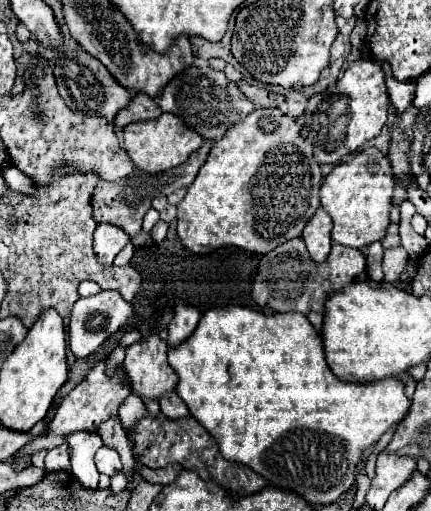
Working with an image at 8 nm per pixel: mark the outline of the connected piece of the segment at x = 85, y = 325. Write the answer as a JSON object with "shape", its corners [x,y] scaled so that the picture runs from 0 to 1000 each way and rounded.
{"shape":[[[232,569],[213,581],[186,581],[172,593],[167,620],[162,620],[162,652],[167,652],[162,683],[167,683],[167,691],[176,699],[204,699],[241,671],[241,663],[251,663],[260,652],[269,652],[297,628],[302,616],[306,616],[306,597],[297,589],[288,589],[274,569]]]}

